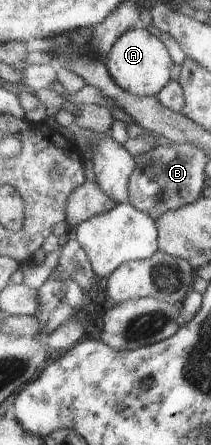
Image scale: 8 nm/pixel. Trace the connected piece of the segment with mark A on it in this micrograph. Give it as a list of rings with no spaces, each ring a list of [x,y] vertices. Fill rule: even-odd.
[[[137,26],[124,32],[113,45],[106,58],[106,65],[112,79],[127,92],[140,97],[152,97],[172,81],[172,56],[160,38]]]

